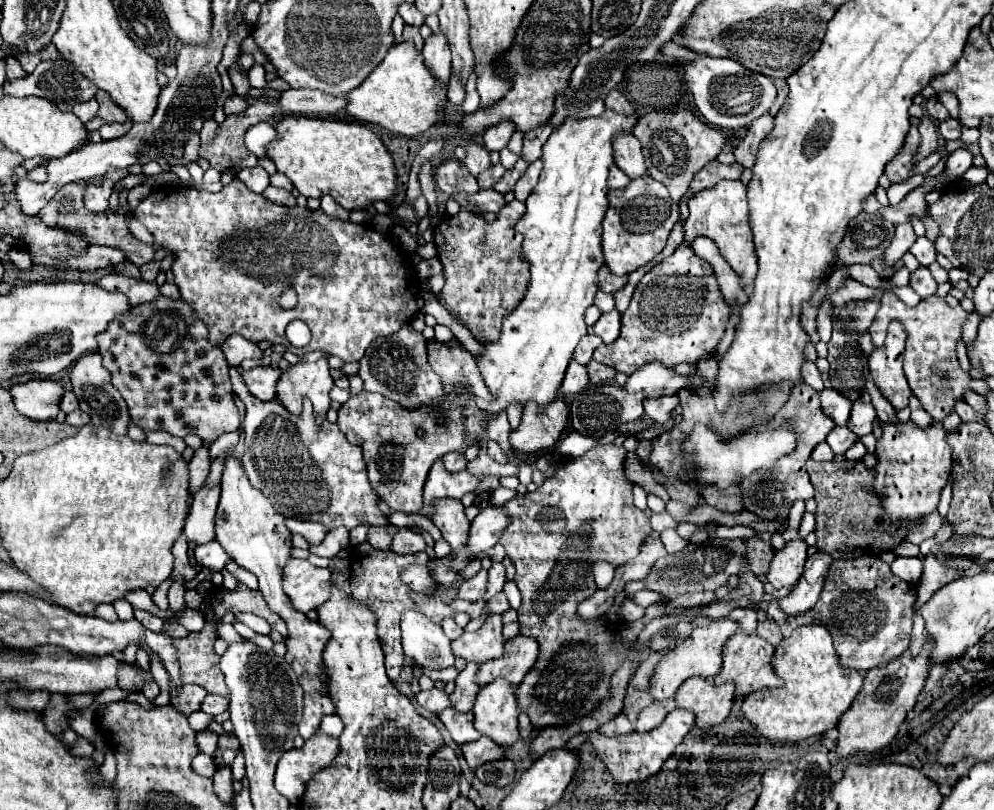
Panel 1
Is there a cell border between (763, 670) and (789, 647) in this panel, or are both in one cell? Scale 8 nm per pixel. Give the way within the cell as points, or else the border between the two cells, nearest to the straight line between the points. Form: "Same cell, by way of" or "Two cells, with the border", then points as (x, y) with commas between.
Two cells, with the border (745, 697), (756, 690), (782, 686), (783, 680), (776, 674), (773, 665), (776, 647)

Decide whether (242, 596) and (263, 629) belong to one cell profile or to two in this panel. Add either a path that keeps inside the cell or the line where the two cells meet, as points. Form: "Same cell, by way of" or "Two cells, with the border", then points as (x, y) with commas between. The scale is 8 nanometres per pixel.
Two cells, with the border (235, 615), (238, 615), (239, 613), (255, 614), (256, 616), (266, 619), (268, 621), (268, 624), (270, 624), (270, 626), (272, 627), (272, 630)

